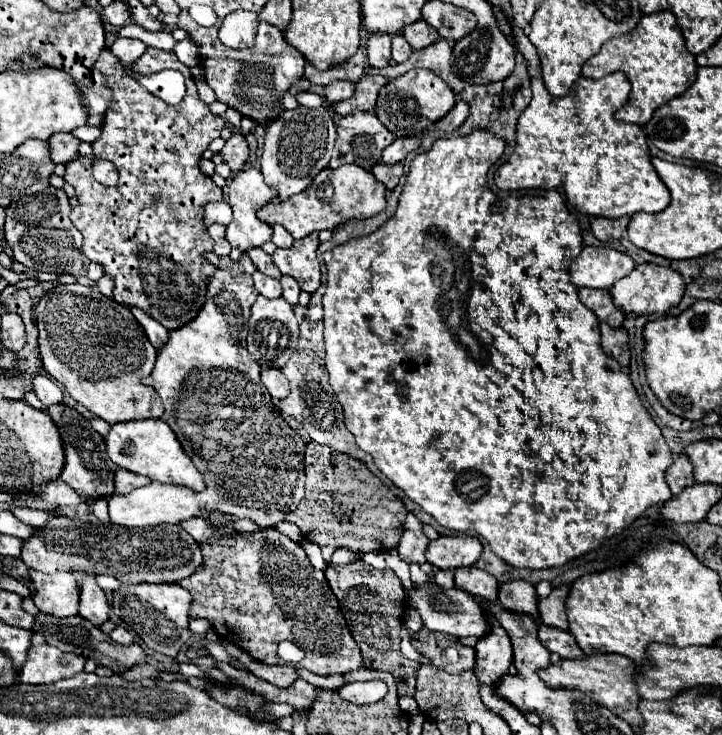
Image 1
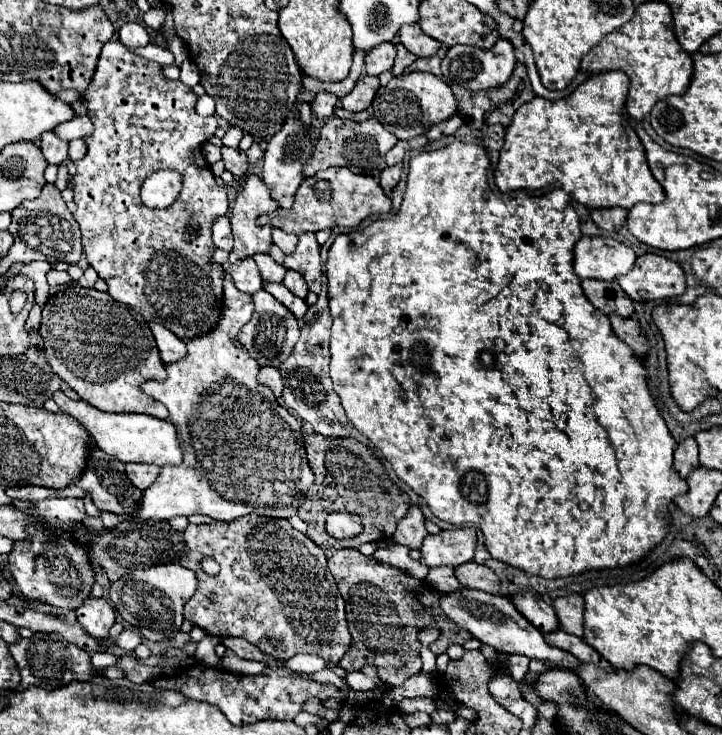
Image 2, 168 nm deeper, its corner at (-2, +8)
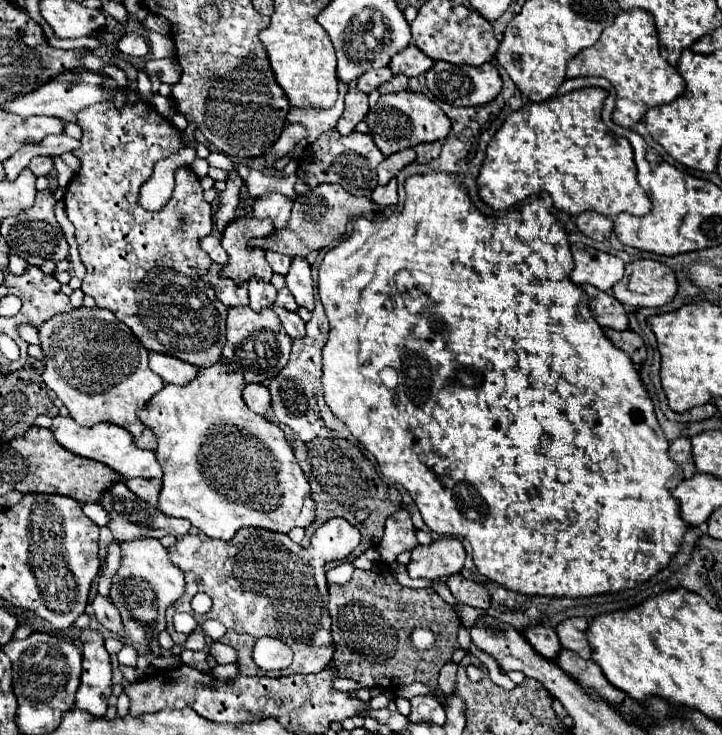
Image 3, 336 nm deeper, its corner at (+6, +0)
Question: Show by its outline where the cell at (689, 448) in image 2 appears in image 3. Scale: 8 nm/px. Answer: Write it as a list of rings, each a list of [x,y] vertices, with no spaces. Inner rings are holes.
[[[689,438],[673,440],[669,446],[669,458],[683,466],[685,478],[691,478],[697,472],[695,462],[693,462],[693,454],[691,454],[691,440]]]

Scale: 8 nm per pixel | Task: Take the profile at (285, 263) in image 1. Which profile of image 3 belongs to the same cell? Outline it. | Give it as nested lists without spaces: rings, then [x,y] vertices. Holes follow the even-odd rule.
[[[293,258],[291,270],[285,276],[285,282],[289,292],[295,296],[297,304],[307,310],[313,310],[313,296],[315,296],[313,280],[311,280],[311,268],[305,262],[305,258]]]

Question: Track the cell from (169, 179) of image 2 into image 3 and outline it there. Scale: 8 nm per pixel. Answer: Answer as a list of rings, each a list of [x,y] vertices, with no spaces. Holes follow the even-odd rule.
[[[183,146],[179,152],[159,160],[151,180],[147,180],[139,192],[139,204],[145,210],[161,210],[173,192],[173,174],[181,166],[191,166],[195,160],[195,148]]]

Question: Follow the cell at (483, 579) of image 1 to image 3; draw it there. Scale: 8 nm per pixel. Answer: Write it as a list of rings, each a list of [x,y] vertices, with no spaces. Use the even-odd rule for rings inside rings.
[[[461,574],[449,576],[445,580],[445,584],[461,604],[481,608],[481,610],[489,608],[489,592],[487,592],[485,586],[481,586],[477,582],[471,582],[471,580],[465,580]]]

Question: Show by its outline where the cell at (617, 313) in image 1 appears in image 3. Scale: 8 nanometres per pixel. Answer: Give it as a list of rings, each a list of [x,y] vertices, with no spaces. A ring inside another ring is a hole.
[[[585,284],[583,290],[587,292],[587,296],[591,300],[591,312],[601,326],[615,328],[615,330],[627,330],[629,328],[627,312],[611,294],[601,292],[591,284]]]

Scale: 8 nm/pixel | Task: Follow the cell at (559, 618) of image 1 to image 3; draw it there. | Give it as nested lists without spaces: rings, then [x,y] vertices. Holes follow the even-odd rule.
[[[569,618],[557,626],[557,636],[563,648],[579,654],[585,660],[591,660],[591,648],[585,636],[587,628],[589,628],[589,622],[585,618]]]

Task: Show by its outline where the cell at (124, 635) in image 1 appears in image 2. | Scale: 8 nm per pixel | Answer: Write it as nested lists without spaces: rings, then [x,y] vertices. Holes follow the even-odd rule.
[[[125,628],[119,636],[117,636],[117,646],[123,648],[125,652],[133,652],[137,646],[141,644],[141,636],[129,628]]]

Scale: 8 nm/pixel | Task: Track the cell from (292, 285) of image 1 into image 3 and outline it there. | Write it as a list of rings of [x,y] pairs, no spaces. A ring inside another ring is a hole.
[[[287,288],[279,290],[279,294],[277,294],[277,300],[275,300],[275,304],[273,304],[273,306],[279,306],[279,308],[291,310],[291,312],[297,312],[297,310],[299,310],[299,306],[295,304],[295,298],[293,298],[293,294],[291,294],[291,292],[287,292]]]

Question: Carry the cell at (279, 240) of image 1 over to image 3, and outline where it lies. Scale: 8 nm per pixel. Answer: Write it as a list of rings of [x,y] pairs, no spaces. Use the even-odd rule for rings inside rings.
[[[267,252],[265,256],[267,256],[267,262],[271,264],[271,268],[273,268],[275,274],[281,274],[281,276],[287,274],[287,270],[289,270],[289,266],[291,266],[291,258],[289,258],[289,256],[275,254],[275,252]]]

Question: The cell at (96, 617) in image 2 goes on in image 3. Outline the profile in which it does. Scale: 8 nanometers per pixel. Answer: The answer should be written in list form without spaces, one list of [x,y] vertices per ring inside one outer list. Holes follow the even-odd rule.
[[[81,630],[83,642],[83,676],[77,690],[75,708],[89,712],[93,718],[103,718],[111,696],[111,662],[103,646],[103,636],[97,630]]]

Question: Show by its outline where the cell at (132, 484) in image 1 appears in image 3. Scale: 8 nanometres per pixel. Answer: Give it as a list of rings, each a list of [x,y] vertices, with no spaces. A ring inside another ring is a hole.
[[[131,478],[131,480],[125,480],[125,484],[141,500],[149,502],[151,506],[157,506],[157,498],[159,498],[159,490],[161,490],[161,480],[159,478],[149,478],[149,480],[145,480],[145,478]]]

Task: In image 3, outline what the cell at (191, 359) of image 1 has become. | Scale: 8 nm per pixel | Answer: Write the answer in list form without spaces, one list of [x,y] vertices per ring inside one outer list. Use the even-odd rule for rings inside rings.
[[[217,362],[209,368],[199,368],[199,376],[187,386],[167,384],[151,398],[149,406],[137,412],[137,418],[153,430],[157,438],[155,456],[163,470],[159,510],[167,516],[187,518],[209,538],[219,540],[231,540],[241,528],[263,528],[283,534],[297,526],[307,528],[317,518],[309,482],[303,476],[281,428],[245,406],[241,396],[243,388],[243,374],[231,374],[227,372],[227,364]]]

